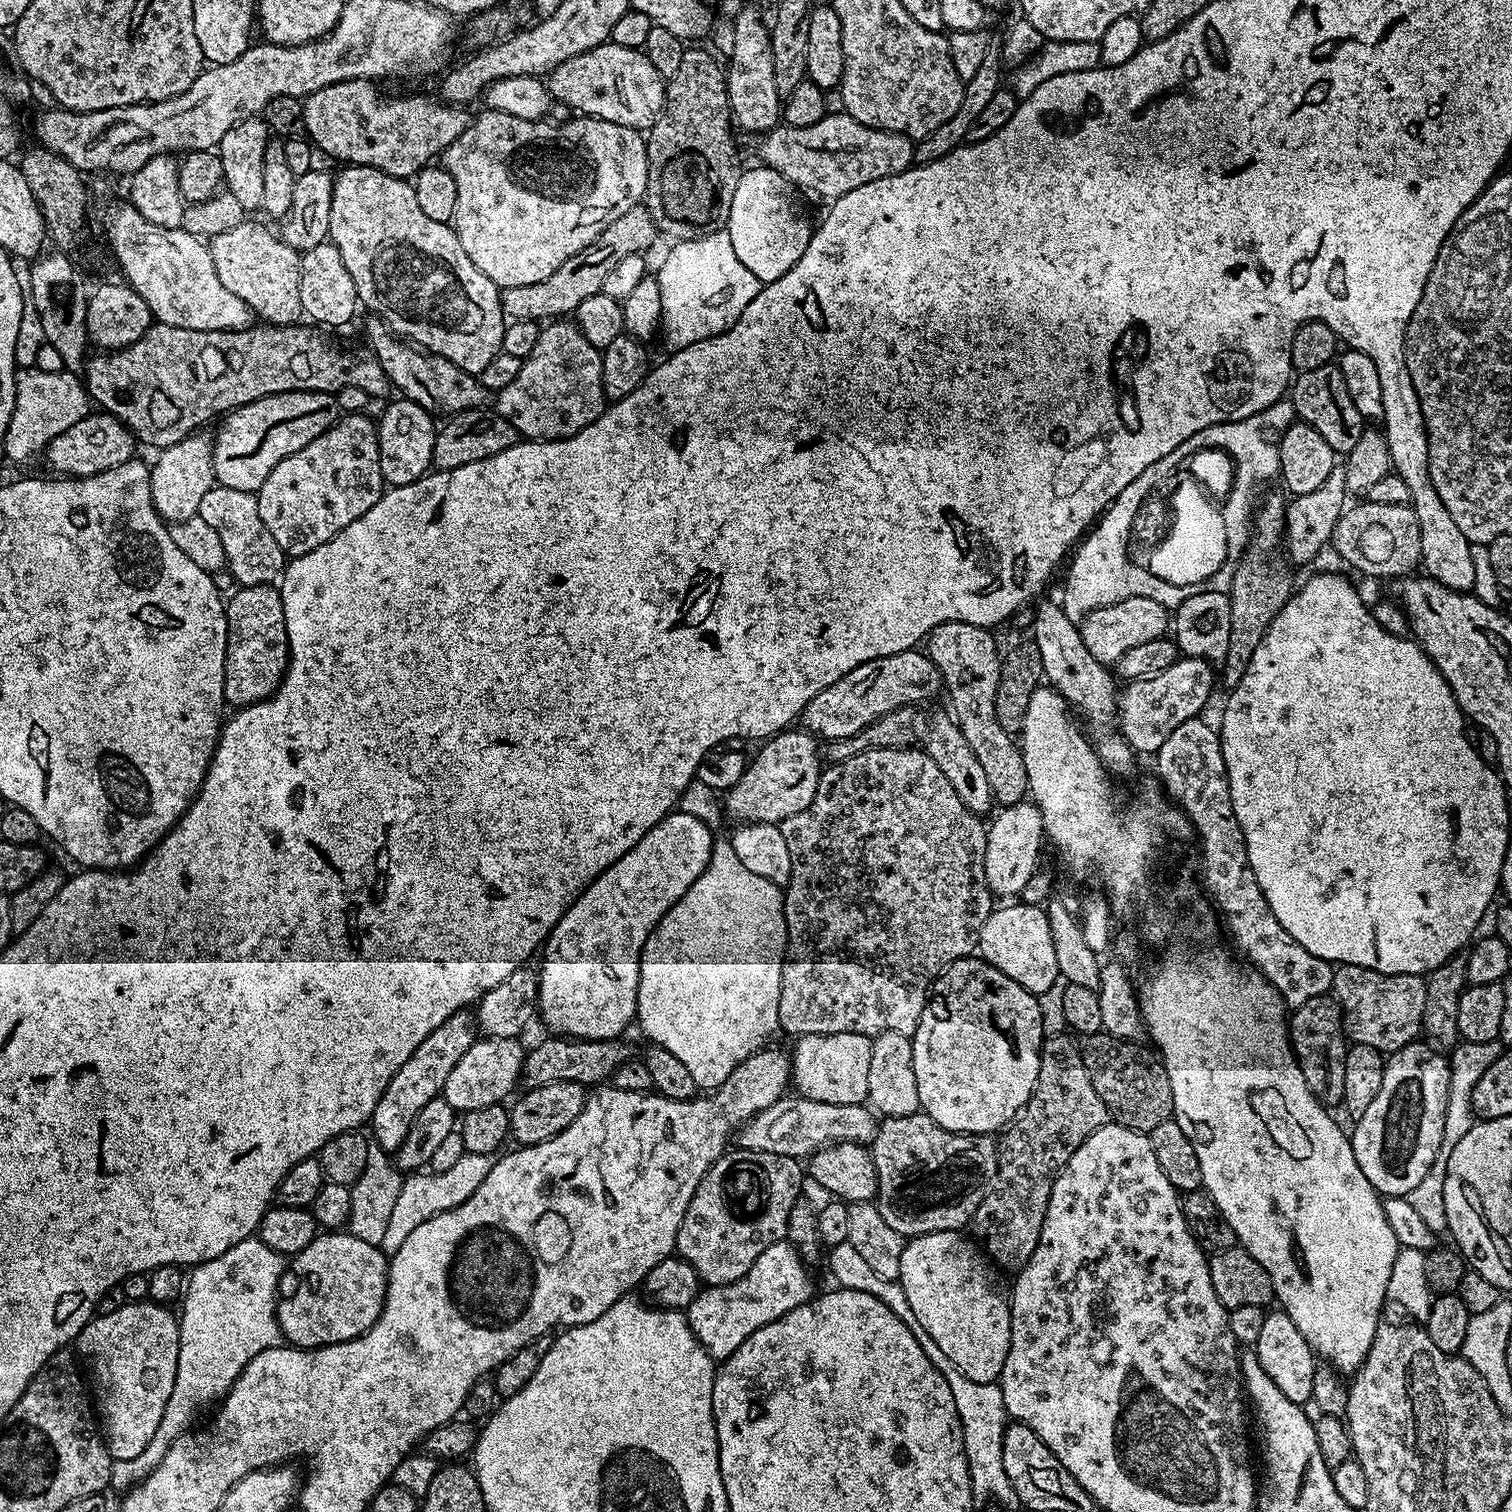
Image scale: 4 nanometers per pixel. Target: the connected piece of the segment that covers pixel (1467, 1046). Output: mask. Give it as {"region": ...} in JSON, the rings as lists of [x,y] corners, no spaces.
{"region":[[[1500,1040],[1460,1042],[1451,1049],[1448,1065],[1450,1086],[1448,1087],[1448,1101],[1446,1102],[1446,1122],[1442,1126],[1442,1134],[1444,1135],[1442,1146],[1434,1158],[1434,1166],[1430,1166],[1430,1170],[1426,1170],[1426,1178],[1422,1178],[1422,1182],[1418,1182],[1418,1186],[1414,1186],[1414,1190],[1410,1190],[1408,1195],[1410,1206],[1414,1206],[1415,1212],[1422,1218],[1422,1222],[1426,1222],[1426,1226],[1430,1226],[1430,1230],[1434,1233],[1443,1233],[1448,1227],[1446,1202],[1444,1201],[1446,1162],[1450,1162],[1450,1154],[1454,1150],[1454,1146],[1458,1146],[1458,1142],[1462,1142],[1462,1138],[1466,1138],[1466,1134],[1473,1126],[1472,1091],[1478,1078],[1482,1078],[1482,1074],[1486,1074],[1486,1070],[1499,1058],[1501,1051]]]}

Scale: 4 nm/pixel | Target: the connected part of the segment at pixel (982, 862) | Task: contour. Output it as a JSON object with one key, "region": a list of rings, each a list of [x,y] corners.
{"region":[[[916,746],[899,748],[898,750],[871,748],[862,754],[854,754],[854,758],[846,758],[842,762],[825,767],[820,773],[820,781],[818,782],[818,790],[814,794],[814,802],[810,802],[810,806],[806,810],[802,810],[802,814],[794,814],[794,818],[786,818],[778,826],[782,838],[786,838],[786,846],[790,849],[790,866],[792,867],[790,882],[782,892],[784,898],[784,925],[788,931],[788,939],[782,952],[780,993],[778,994],[778,1028],[779,1031],[789,1032],[789,1037],[795,1038],[806,1034],[846,1034],[847,1032],[850,1034],[866,1034],[873,1038],[884,1032],[897,1032],[911,1037],[918,1030],[918,1022],[922,1018],[924,1007],[928,1005],[932,984],[953,962],[971,957],[977,951],[979,931],[982,930],[983,923],[986,922],[994,909],[994,903],[992,903],[994,894],[988,889],[988,883],[986,882],[986,838],[988,837],[988,830],[985,821],[980,821],[983,819],[977,813],[971,812],[962,802],[962,798],[958,798],[954,786],[950,786],[950,778],[946,778],[946,774],[942,774],[942,770],[938,770],[934,758],[930,758],[927,751],[920,749],[919,752],[918,749],[919,747]]]}

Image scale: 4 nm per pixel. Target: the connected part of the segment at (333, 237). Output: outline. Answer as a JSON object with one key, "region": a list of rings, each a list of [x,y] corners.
{"region":[[[353,164],[344,166],[344,168],[335,177],[336,185],[334,186],[334,198],[330,208],[330,230],[328,231],[328,240],[338,250],[338,254],[342,254],[342,263],[346,266],[346,270],[350,272],[350,278],[354,278],[354,290],[356,291],[356,299],[361,305],[364,304],[369,309],[369,313],[379,316],[381,320],[386,322],[386,326],[390,332],[395,332],[397,336],[411,342],[413,345],[419,346],[423,351],[446,358],[450,362],[454,362],[454,366],[458,366],[462,370],[478,374],[482,370],[486,370],[486,366],[490,366],[490,362],[494,362],[496,356],[499,356],[504,347],[504,329],[506,327],[506,317],[504,307],[500,301],[501,289],[494,282],[490,282],[490,278],[486,278],[486,274],[482,274],[482,270],[478,270],[478,266],[474,266],[474,262],[470,262],[470,258],[466,255],[466,250],[462,250],[462,242],[458,242],[458,234],[455,227],[451,223],[443,224],[442,222],[434,222],[434,218],[429,218],[427,214],[422,214],[422,206],[418,206],[418,194],[415,187],[407,179],[391,176],[377,168],[371,168],[365,164]]]}

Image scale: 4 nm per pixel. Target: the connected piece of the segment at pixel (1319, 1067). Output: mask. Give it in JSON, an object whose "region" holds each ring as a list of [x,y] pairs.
{"region":[[[1331,995],[1310,998],[1291,1013],[1287,1021],[1288,1039],[1292,1041],[1292,1053],[1306,1078],[1306,1086],[1325,1106],[1339,1105],[1346,1086],[1346,1054],[1350,1044],[1344,1030],[1344,1013]]]}

